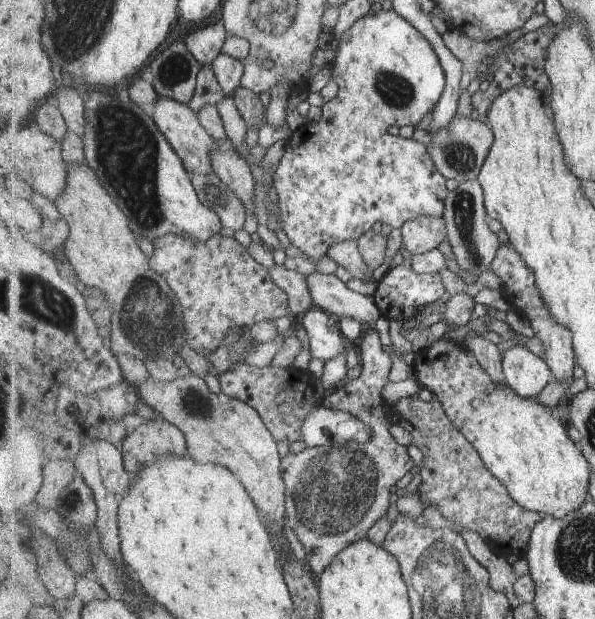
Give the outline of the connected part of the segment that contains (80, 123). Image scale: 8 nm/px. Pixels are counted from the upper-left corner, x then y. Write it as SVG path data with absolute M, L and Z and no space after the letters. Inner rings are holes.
M58 87L56 99L69 131L83 137L87 124L86 102L74 87Z

